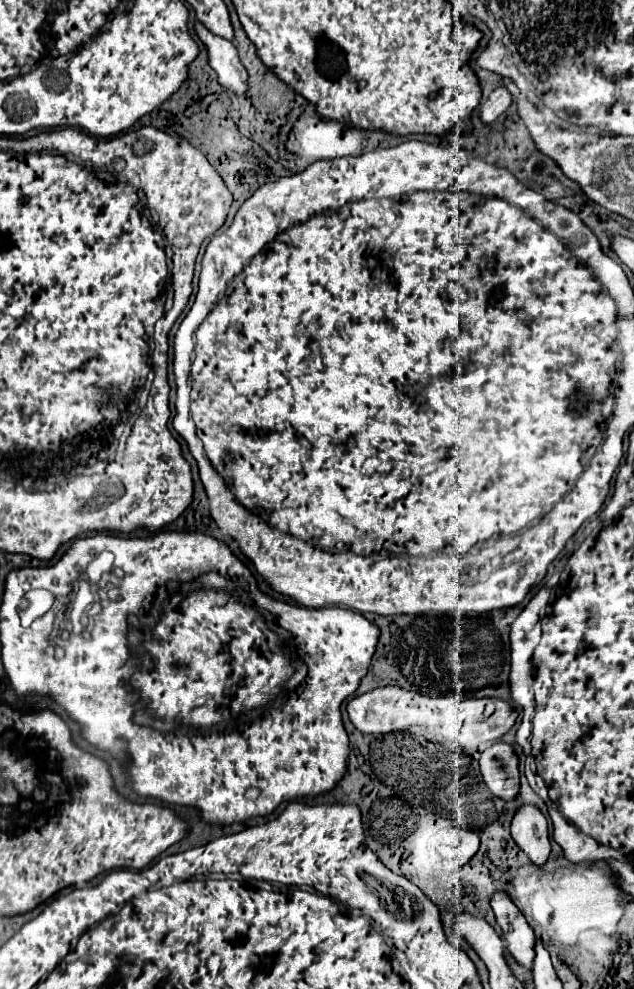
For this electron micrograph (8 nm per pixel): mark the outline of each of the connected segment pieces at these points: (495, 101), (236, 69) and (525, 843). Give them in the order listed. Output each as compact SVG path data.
M497 88L491 92L491 96L487 98L487 102L481 104L481 122L483 124L493 124L511 104L511 94L507 92L507 88Z
M195 22L195 32L197 32L199 40L207 46L209 66L215 68L215 72L219 74L219 82L235 94L245 94L247 92L247 88L245 88L247 86L247 70L239 62L235 44L213 34L201 22Z
M521 804L511 822L511 836L533 864L543 866L551 852L547 820L535 804Z

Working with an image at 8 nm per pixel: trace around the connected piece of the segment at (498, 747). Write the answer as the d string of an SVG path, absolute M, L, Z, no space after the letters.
M495 742L481 754L481 776L487 788L503 798L513 800L519 792L519 758L511 744Z

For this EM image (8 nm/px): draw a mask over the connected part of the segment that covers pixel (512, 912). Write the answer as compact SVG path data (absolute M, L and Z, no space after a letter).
M497 890L491 896L491 908L495 912L497 924L503 930L505 946L521 966L531 968L535 958L535 950L533 950L535 936L525 916L519 912L519 908L513 904L513 900L505 890Z

